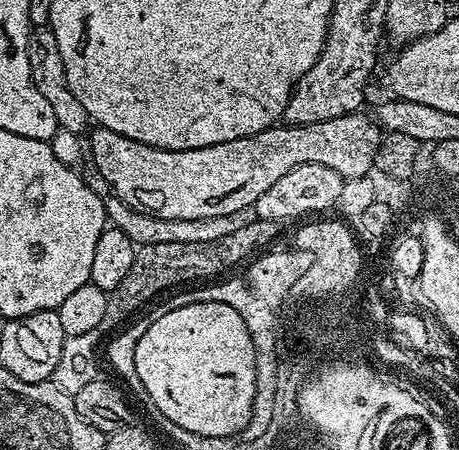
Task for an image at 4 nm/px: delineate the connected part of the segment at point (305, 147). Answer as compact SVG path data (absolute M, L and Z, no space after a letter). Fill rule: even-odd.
M355 113L332 117L332 121L316 121L316 125L275 125L260 133L252 133L252 137L240 137L236 141L224 141L220 145L169 151L132 141L132 137L124 137L120 133L112 133L112 129L94 125L88 131L88 155L94 158L91 159L92 166L108 181L110 191L120 201L124 201L124 205L161 219L196 221L221 215L237 215L245 212L245 207L246 210L253 208L254 202L296 165L328 165L328 169L340 173L343 180L369 176L378 162L383 134L382 128L369 114Z

